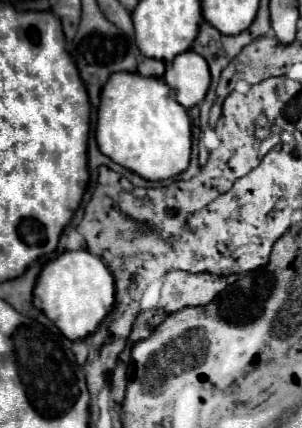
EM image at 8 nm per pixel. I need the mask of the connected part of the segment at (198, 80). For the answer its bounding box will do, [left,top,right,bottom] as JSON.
[164,49,210,109]

